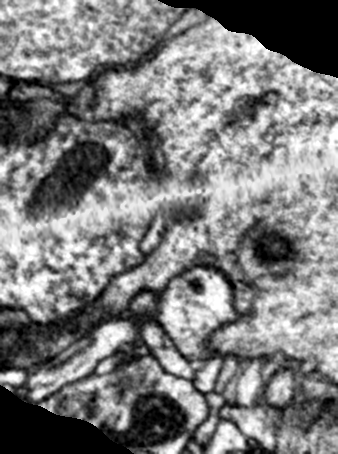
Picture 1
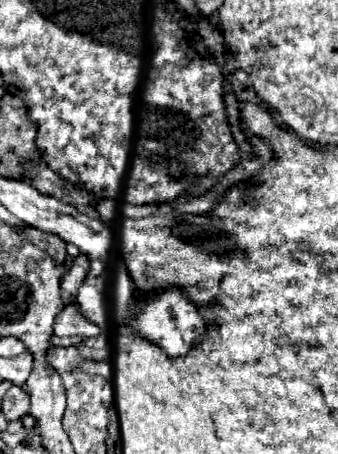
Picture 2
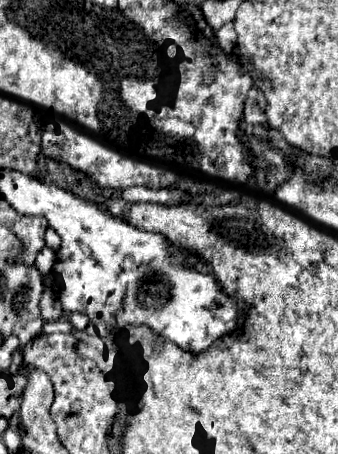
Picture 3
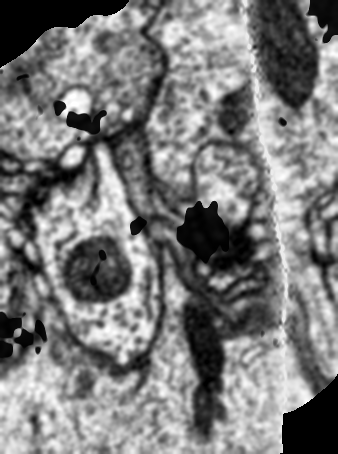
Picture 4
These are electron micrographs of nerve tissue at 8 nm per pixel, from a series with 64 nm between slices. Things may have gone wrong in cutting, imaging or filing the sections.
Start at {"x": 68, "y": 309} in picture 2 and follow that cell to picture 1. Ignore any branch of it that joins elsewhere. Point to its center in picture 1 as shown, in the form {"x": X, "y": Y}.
{"x": 206, "y": 376}

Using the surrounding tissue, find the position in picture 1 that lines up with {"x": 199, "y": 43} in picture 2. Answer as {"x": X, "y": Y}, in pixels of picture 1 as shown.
{"x": 20, "y": 104}

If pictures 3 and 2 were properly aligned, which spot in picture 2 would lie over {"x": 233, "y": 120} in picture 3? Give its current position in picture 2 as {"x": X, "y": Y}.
{"x": 224, "y": 103}

